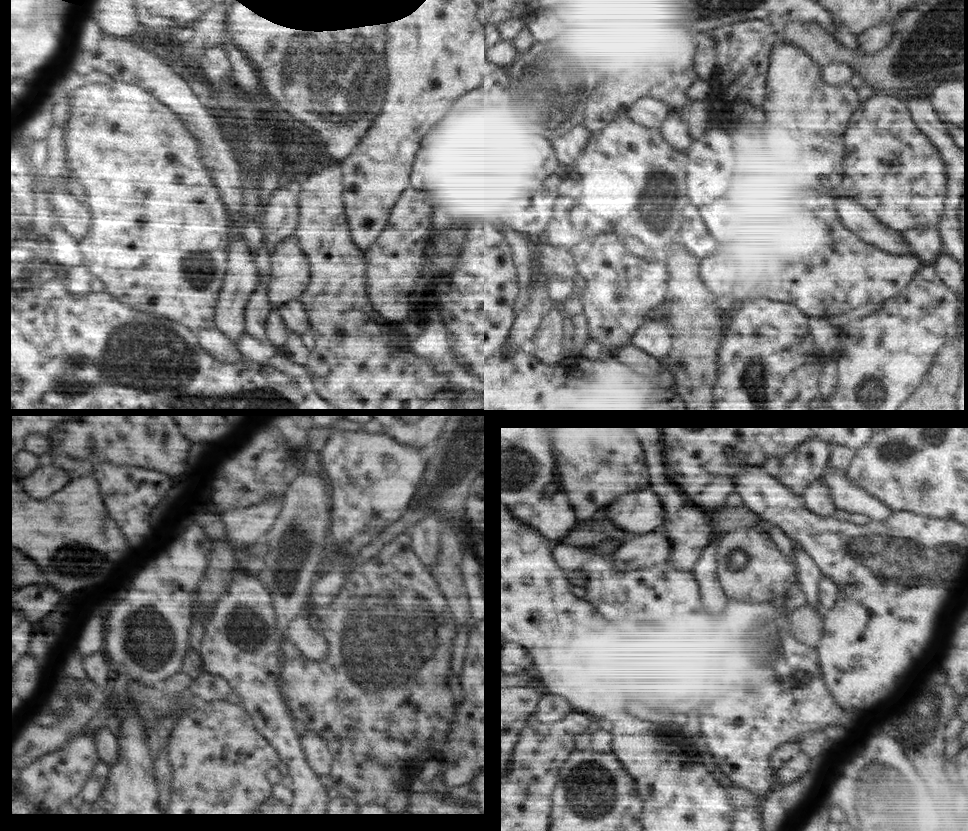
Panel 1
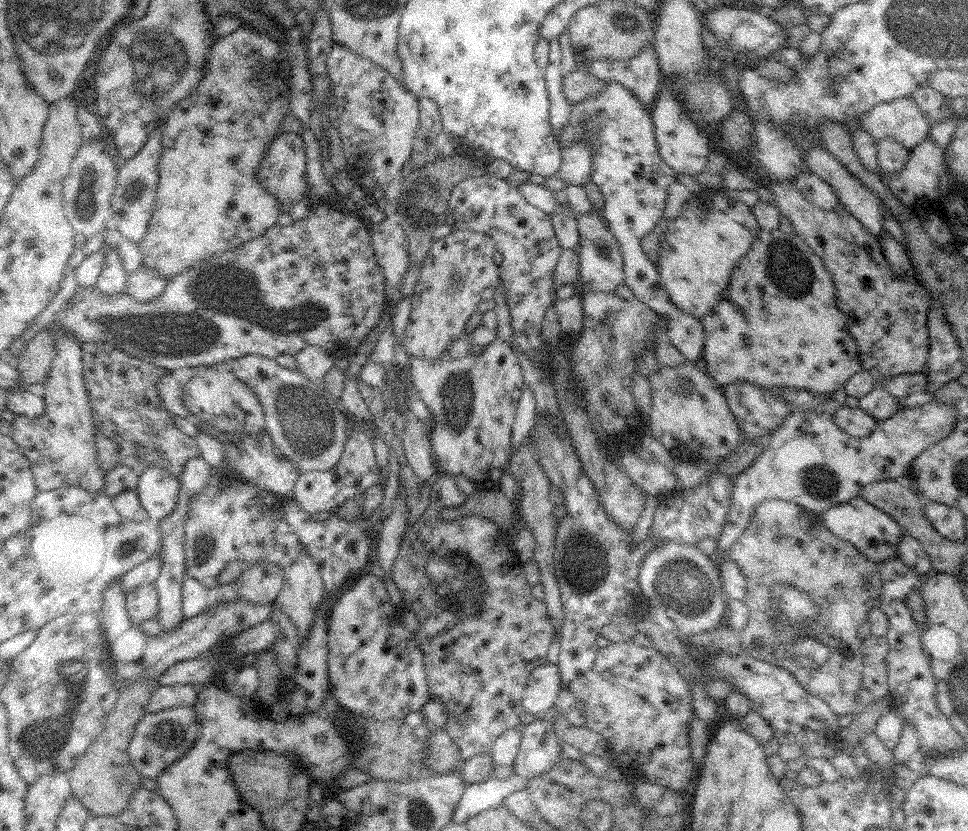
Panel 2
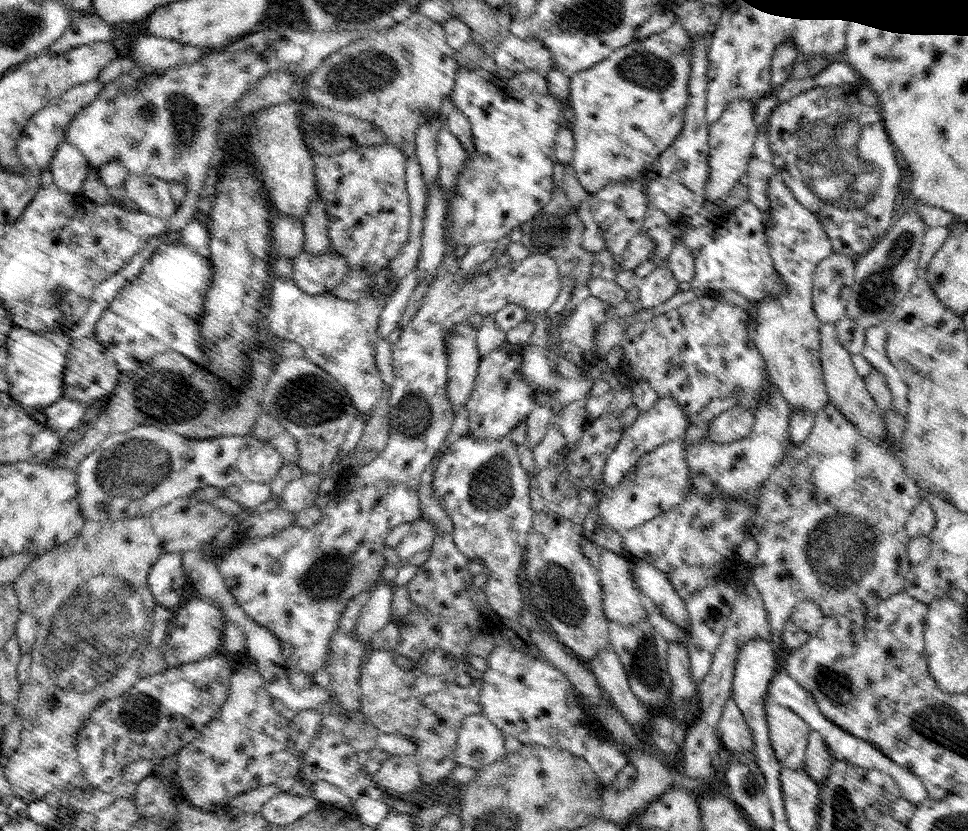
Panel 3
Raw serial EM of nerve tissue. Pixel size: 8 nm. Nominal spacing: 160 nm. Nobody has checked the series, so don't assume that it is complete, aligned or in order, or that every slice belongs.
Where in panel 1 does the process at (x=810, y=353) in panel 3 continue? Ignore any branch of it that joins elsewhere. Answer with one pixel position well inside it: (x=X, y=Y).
(x=159, y=245)

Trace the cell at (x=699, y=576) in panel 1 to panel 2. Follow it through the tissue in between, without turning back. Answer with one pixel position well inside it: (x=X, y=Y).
(x=640, y=76)

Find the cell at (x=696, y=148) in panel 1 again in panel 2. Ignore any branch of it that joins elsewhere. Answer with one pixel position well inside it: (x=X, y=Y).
(x=158, y=489)

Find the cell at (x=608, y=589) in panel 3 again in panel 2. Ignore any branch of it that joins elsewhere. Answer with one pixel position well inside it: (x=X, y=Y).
(x=301, y=591)

